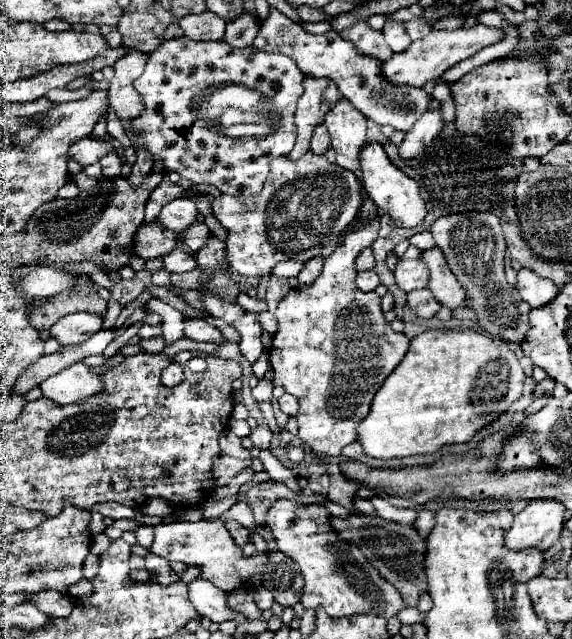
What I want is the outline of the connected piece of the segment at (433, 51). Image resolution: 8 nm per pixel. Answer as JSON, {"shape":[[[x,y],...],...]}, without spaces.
{"shape":[[[477,23],[469,29],[459,27],[459,29],[453,29],[453,31],[431,29],[429,35],[425,35],[419,41],[413,41],[409,45],[409,49],[405,49],[401,53],[395,53],[389,61],[385,61],[381,73],[385,75],[387,81],[391,81],[395,85],[405,83],[405,85],[413,85],[413,87],[423,87],[427,81],[439,79],[455,63],[479,53],[481,49],[485,49],[489,45],[495,45],[497,41],[501,41],[501,37],[505,37],[503,29],[493,29],[493,27],[487,27],[487,25],[481,25],[481,23]]]}

